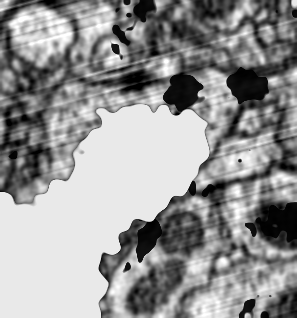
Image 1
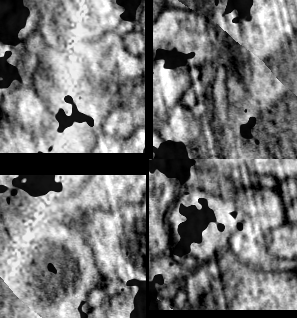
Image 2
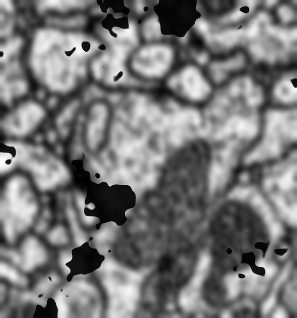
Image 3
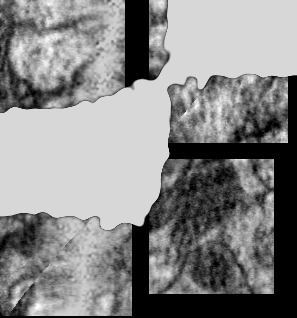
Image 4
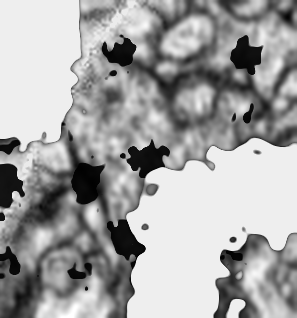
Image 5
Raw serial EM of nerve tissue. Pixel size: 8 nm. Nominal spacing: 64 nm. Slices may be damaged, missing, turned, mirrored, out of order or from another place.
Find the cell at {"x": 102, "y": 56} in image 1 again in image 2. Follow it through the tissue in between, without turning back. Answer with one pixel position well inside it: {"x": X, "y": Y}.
{"x": 287, "y": 242}

